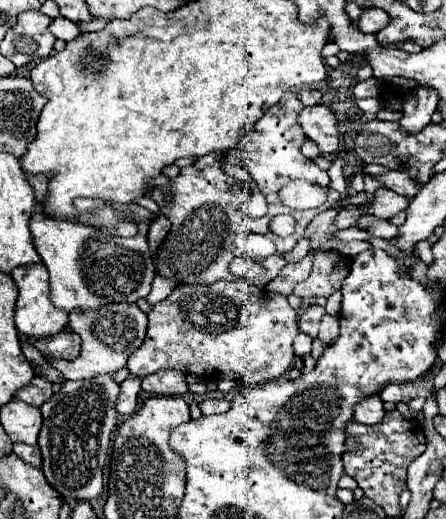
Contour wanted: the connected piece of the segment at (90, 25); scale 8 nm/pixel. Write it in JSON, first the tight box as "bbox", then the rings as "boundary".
{"bbox":[76,18,109,33],"boundary":[[[99,18],[99,19],[93,19],[90,22],[76,22],[76,25],[78,26],[78,28],[80,29],[80,31],[82,33],[85,32],[96,32],[99,30],[102,30],[107,23],[109,22],[109,20],[105,20],[103,18]]]}

